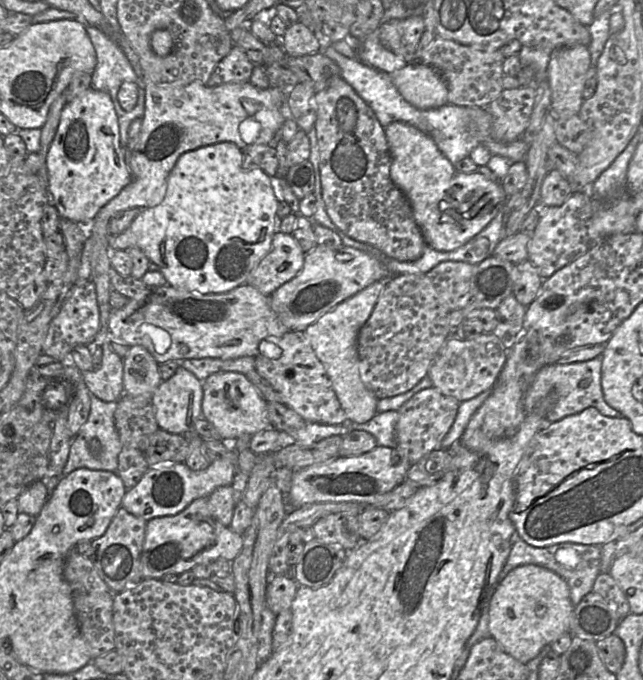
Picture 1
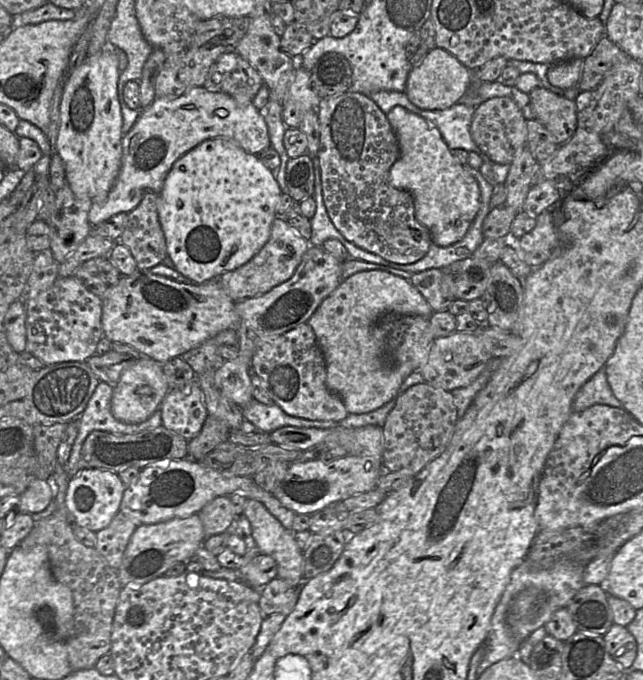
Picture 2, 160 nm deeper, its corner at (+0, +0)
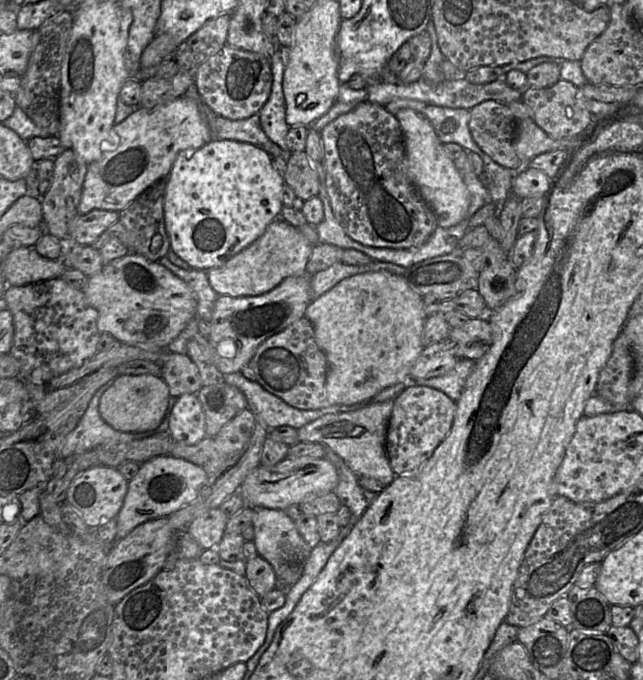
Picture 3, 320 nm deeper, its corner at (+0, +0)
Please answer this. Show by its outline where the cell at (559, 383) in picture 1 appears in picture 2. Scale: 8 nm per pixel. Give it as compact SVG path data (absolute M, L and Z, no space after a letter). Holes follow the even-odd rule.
M605 366L577 391L571 409L574 412L579 412L595 404L623 408L622 403L615 397L609 386Z

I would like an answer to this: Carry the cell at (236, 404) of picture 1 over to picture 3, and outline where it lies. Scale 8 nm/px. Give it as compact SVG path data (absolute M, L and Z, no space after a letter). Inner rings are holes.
M307 273L290 276L269 292L258 296L232 297L228 295L218 295L210 319L211 332L209 343L212 348L214 363L222 374L241 372L244 366L252 359L261 343L305 316L306 308L312 301L311 276L312 275Z

